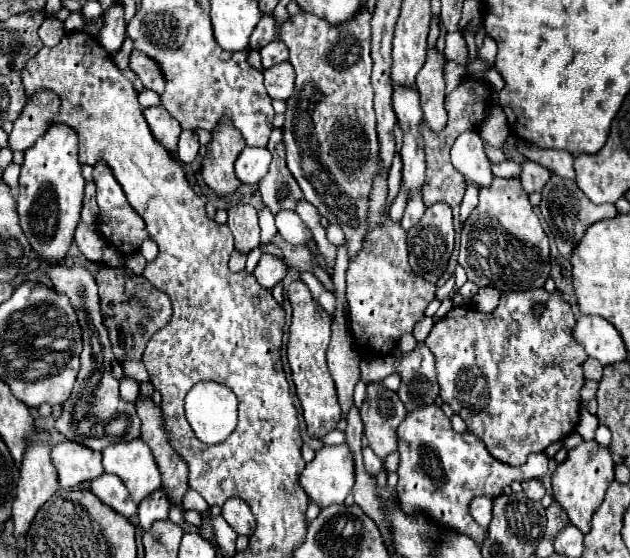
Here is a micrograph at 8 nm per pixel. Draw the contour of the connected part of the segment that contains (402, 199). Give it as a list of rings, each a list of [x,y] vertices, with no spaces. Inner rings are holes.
[[[400,185],[400,191],[398,191],[396,199],[390,205],[390,217],[392,217],[392,221],[400,221],[402,213],[404,213],[404,207],[406,207],[406,201],[408,201],[408,191]]]

